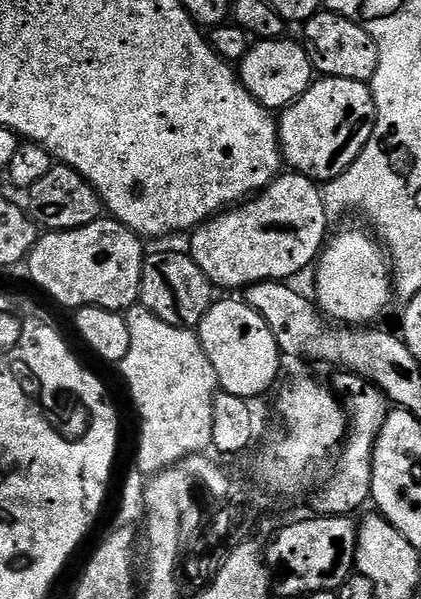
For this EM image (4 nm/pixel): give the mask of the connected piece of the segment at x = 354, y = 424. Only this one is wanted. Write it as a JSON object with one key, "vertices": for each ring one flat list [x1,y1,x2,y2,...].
{"vertices":[[339,372,335,374,332,387,335,392,346,391,344,398,345,410,349,418,349,432,344,446,341,448,338,459,338,467,335,469,328,492,318,496,312,503,314,511,321,516,355,514,364,503,369,502,372,493,373,475,373,447,377,435,381,433,382,425,388,418,390,402,383,392,371,381,362,376,354,376,352,373]]}

